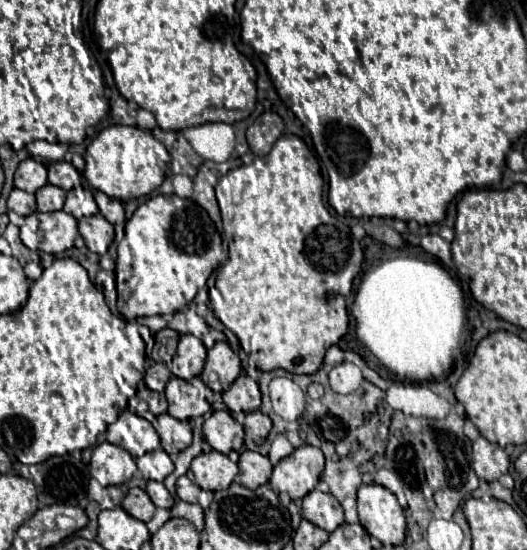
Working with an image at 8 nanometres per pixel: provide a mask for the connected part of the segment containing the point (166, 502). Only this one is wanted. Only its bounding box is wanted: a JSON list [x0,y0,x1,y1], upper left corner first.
[146,481,176,509]

